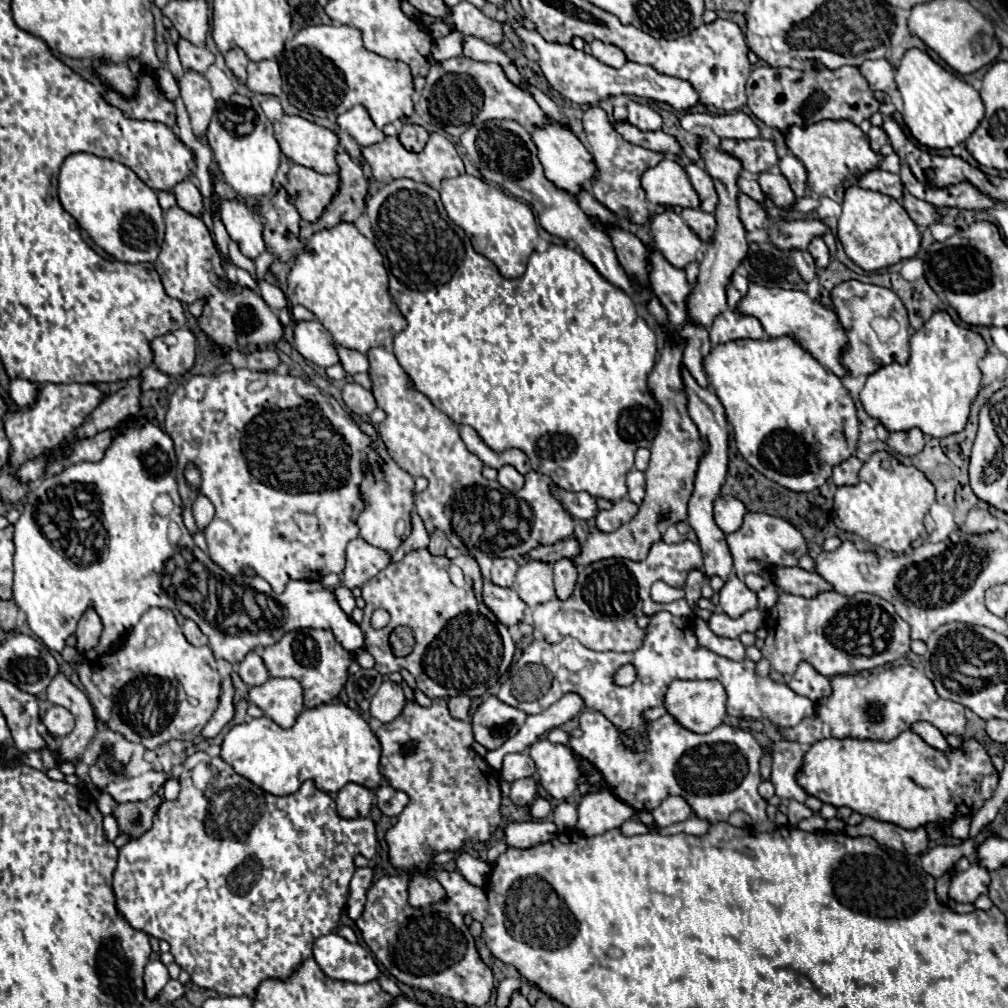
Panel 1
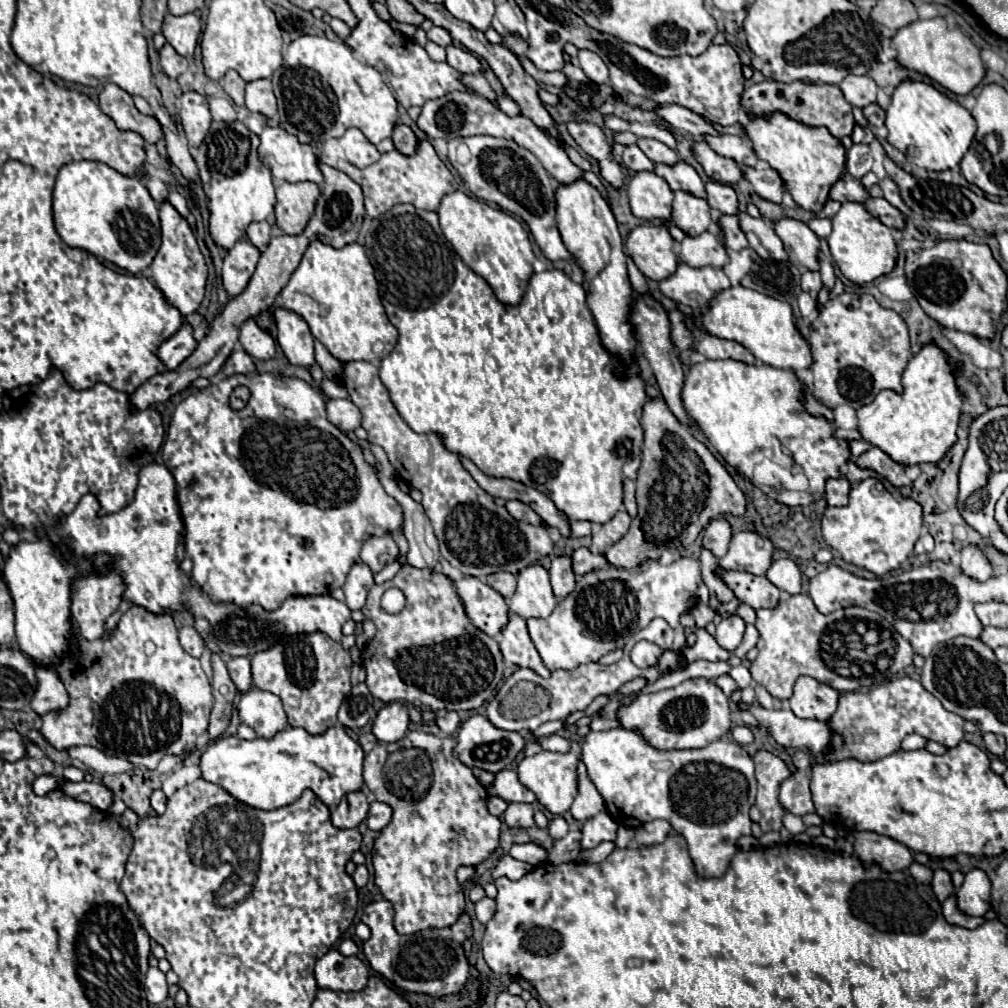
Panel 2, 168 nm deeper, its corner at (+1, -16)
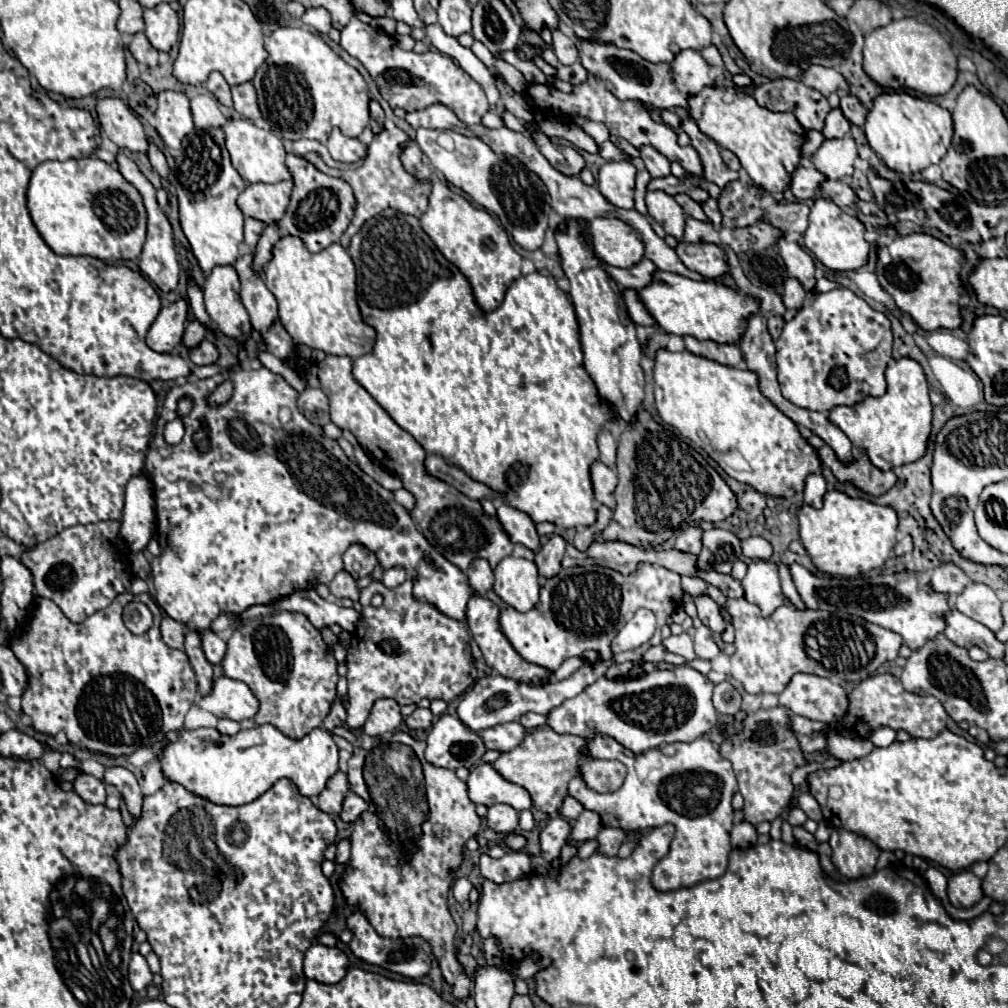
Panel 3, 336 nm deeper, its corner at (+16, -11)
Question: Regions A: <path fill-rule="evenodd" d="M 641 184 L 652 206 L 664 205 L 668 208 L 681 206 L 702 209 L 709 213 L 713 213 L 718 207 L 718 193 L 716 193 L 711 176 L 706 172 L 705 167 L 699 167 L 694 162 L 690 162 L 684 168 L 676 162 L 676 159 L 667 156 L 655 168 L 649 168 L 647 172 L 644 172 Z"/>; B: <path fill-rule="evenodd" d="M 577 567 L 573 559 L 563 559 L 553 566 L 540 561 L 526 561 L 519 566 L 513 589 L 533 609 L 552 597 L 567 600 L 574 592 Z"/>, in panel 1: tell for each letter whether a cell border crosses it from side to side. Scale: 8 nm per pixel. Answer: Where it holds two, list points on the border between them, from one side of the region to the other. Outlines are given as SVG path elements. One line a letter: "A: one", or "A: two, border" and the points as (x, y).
A: two, border (685, 168), (684, 170), (689, 182), (698, 196), (700, 208)
B: two, border (552, 566), (552, 580), (556, 596)

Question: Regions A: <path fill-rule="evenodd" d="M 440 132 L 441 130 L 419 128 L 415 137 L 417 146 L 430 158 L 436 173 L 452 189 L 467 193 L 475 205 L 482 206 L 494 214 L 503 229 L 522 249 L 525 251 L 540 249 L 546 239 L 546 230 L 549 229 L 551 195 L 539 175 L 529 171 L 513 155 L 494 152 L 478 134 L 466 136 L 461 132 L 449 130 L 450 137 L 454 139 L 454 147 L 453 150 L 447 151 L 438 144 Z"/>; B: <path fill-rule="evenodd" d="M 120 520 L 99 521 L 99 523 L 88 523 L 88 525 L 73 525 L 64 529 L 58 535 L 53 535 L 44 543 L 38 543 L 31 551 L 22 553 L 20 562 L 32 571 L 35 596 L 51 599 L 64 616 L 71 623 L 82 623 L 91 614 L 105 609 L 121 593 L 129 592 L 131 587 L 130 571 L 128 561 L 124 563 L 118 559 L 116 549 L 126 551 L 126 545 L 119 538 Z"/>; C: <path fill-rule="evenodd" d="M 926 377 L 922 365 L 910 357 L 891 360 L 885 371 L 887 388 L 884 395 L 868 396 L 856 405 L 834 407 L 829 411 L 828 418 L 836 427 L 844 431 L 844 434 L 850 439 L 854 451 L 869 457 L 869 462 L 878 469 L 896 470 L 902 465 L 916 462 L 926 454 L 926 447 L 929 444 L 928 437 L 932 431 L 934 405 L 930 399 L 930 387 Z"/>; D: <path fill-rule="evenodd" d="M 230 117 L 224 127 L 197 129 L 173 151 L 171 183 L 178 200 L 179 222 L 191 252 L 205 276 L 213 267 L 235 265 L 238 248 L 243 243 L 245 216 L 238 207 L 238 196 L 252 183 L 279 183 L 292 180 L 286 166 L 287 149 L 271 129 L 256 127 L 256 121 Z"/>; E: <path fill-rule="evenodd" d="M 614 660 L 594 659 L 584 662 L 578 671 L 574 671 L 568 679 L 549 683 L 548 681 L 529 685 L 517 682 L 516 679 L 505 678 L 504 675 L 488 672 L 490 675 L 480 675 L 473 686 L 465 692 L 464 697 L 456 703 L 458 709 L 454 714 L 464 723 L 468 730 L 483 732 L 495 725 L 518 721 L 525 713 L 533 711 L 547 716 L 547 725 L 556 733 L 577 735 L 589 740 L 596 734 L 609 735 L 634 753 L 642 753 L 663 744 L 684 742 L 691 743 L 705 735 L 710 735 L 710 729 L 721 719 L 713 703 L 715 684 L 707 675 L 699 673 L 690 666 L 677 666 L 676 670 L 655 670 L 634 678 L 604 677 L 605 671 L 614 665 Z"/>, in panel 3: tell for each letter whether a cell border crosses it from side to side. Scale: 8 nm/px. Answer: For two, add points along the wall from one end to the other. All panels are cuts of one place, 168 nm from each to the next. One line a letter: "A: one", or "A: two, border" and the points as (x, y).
A: one
B: one
C: one
D: two, border (222, 128), (225, 147), (231, 163), (247, 183)
E: two, border (603, 676), (572, 698), (565, 699), (553, 707), (547, 716)

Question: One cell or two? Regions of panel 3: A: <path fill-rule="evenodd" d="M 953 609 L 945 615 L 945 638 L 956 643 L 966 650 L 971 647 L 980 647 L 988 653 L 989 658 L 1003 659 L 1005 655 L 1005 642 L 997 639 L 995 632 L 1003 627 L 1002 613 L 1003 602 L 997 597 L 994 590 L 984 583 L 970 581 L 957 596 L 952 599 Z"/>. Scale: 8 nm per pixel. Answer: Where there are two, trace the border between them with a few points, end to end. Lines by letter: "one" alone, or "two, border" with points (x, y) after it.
A: two, border (953, 607), (968, 617), (981, 622), (994, 632)

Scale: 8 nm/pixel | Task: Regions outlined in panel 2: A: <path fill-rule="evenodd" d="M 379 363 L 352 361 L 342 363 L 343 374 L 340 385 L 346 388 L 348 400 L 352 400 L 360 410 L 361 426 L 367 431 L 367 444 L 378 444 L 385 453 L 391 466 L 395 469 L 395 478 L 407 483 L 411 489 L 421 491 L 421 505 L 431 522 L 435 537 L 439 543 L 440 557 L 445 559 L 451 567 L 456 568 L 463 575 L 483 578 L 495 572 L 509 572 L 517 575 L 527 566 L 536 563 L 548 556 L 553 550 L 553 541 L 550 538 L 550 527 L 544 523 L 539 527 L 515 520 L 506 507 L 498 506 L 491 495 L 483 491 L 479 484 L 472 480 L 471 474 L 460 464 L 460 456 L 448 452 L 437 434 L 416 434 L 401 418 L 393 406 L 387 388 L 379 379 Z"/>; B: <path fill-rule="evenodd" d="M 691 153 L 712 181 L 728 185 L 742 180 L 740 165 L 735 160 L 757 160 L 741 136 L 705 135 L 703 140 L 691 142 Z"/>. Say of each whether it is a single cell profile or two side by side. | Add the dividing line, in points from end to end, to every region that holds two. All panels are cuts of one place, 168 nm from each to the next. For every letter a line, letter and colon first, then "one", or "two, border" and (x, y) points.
A: one
B: two, border (702, 140), (719, 154), (731, 157), (734, 160)

